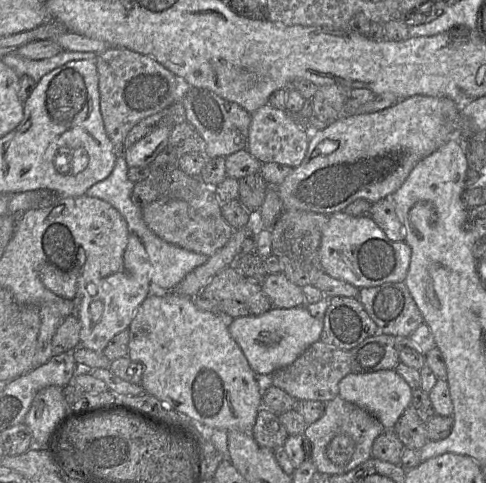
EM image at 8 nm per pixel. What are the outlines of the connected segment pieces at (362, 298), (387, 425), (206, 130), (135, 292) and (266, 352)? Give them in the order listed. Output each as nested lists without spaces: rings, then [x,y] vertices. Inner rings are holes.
[[[404,281],[360,288],[356,297],[378,327],[379,333],[409,337],[423,323],[422,315]]]
[[[384,369],[362,374],[350,372],[339,382],[338,396],[375,416],[384,429],[393,430],[403,411],[411,404],[411,392],[412,388],[394,369]]]
[[[184,88],[182,104],[185,110],[185,121],[195,128],[204,142],[203,154],[206,158],[227,157],[246,149],[251,114],[238,104],[201,88]]]
[[[129,234],[121,270],[98,280],[93,296],[88,294],[87,286],[80,289],[80,300],[76,307],[76,316],[81,324],[80,346],[103,351],[113,336],[128,329],[140,304],[154,292],[150,285],[151,274],[152,266],[144,245],[137,236]]]
[[[305,306],[275,308],[259,316],[236,317],[228,326],[231,337],[245,355],[251,369],[259,374],[274,371],[294,362],[311,344],[320,339],[323,320],[311,316]]]

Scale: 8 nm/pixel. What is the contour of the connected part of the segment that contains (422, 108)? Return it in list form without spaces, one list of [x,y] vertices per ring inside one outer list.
[[[415,95],[406,99],[402,99],[395,105],[392,105],[378,112],[355,114],[338,118],[327,127],[314,133],[314,135],[309,140],[308,149],[302,163],[299,166],[293,168],[292,172],[284,179],[282,183],[280,183],[278,186],[275,186],[282,203],[282,209],[284,211],[306,211],[331,215],[336,212],[343,211],[347,205],[358,199],[364,199],[370,203],[374,203],[383,198],[391,196],[391,194],[400,188],[412,169],[420,160],[436,151],[448,139],[451,139],[449,138],[449,122],[454,121],[455,124],[459,123],[460,104],[461,103],[457,103],[447,97]]]

